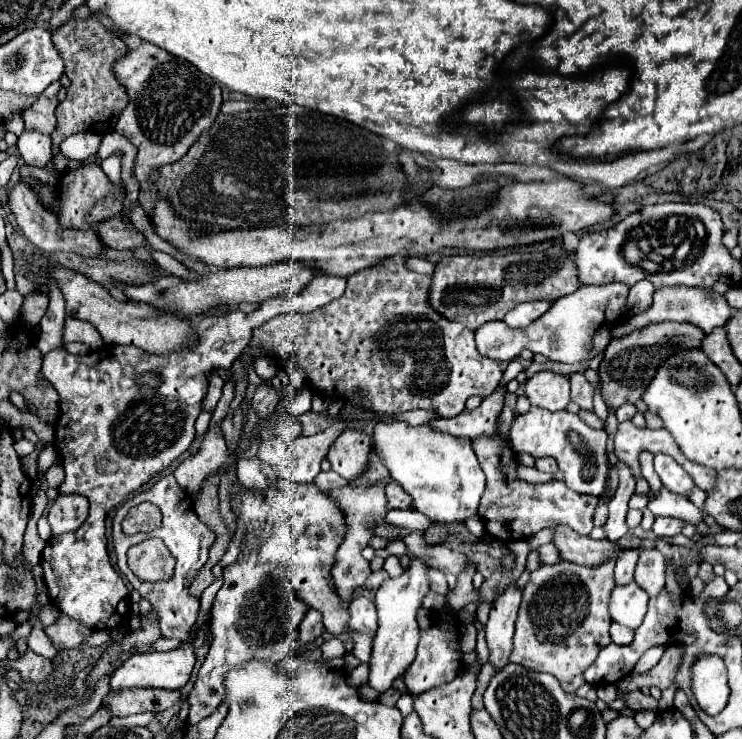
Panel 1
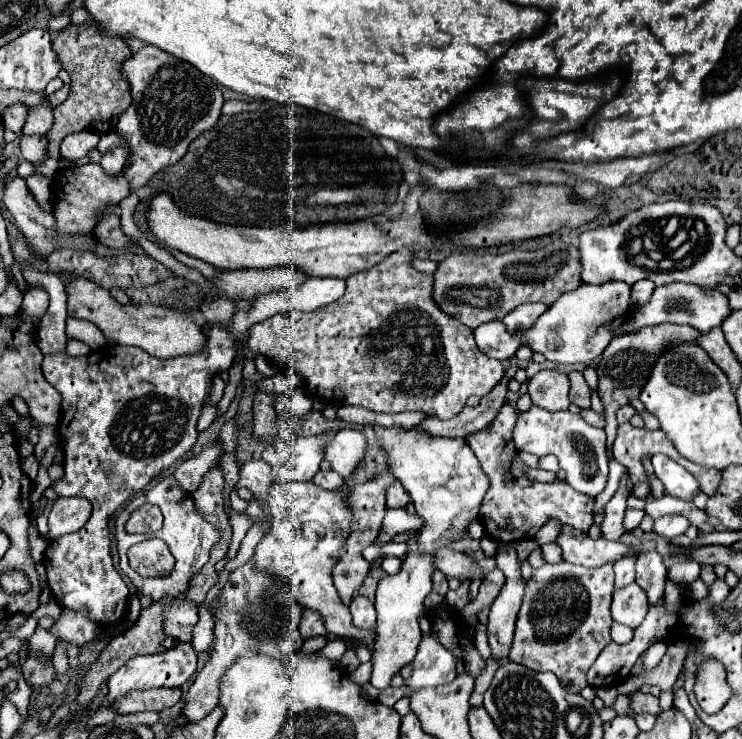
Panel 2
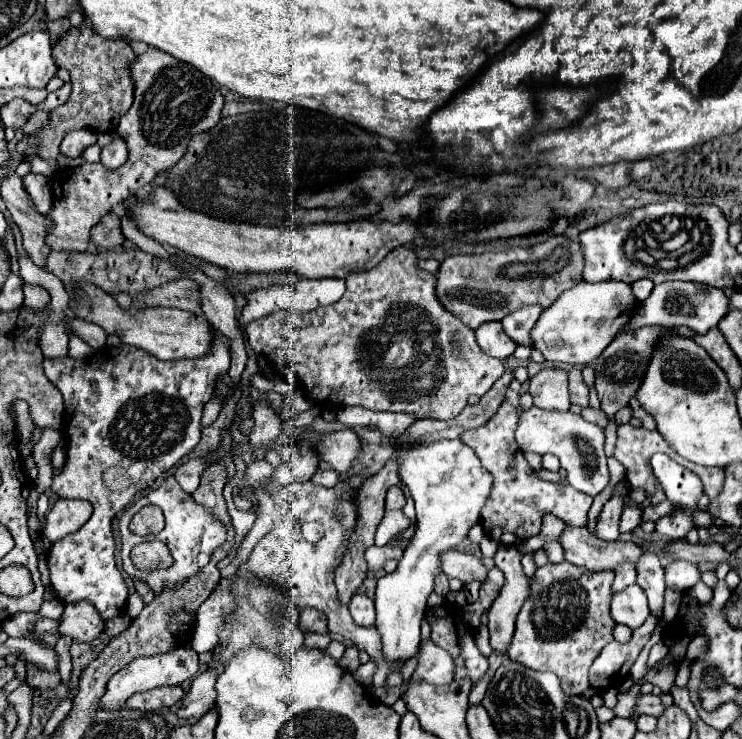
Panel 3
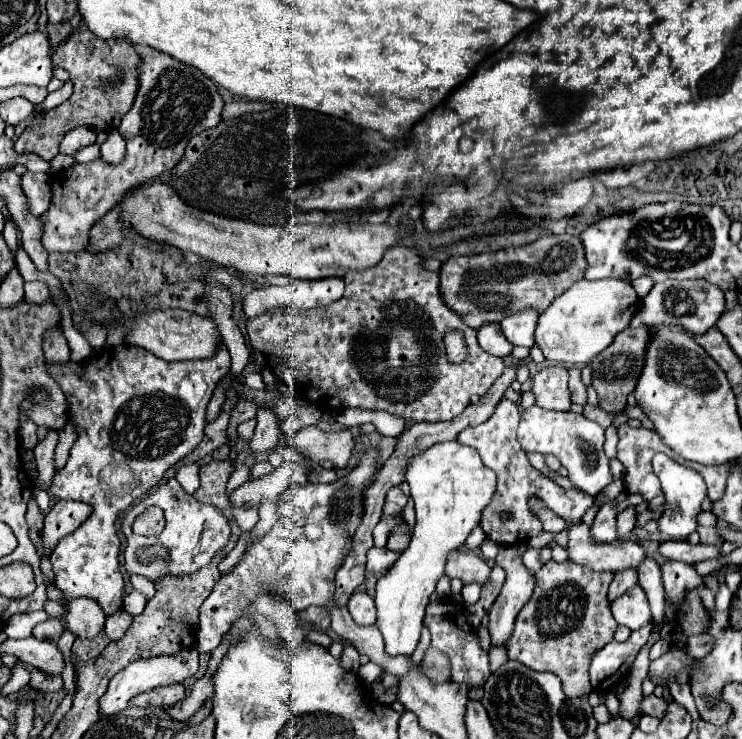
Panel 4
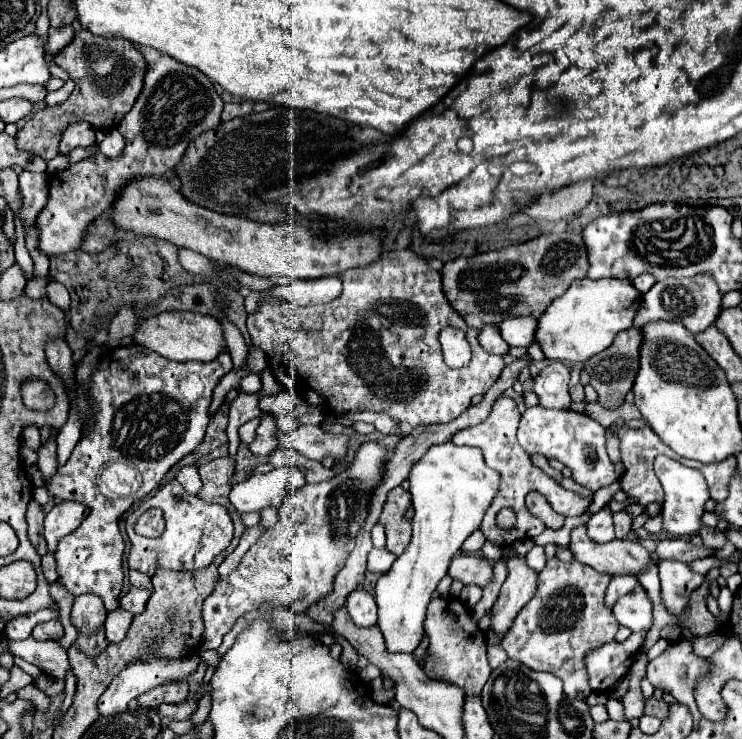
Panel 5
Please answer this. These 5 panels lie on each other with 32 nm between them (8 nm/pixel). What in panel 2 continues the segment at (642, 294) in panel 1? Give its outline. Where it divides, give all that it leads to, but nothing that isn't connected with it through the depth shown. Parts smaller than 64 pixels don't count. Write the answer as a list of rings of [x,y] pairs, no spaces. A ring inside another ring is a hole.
[[[638,280],[632,284],[632,308],[640,308],[640,304],[648,302],[648,296],[652,296],[654,284],[650,280]]]

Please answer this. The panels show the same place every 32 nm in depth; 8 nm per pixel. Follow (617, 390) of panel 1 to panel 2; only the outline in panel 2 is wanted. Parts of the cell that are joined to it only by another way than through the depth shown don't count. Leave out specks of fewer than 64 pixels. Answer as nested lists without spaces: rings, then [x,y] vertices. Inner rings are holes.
[[[660,324],[660,326],[644,326],[630,334],[618,334],[612,338],[612,344],[604,350],[604,354],[598,358],[596,372],[598,372],[598,396],[604,404],[604,416],[606,416],[606,450],[612,452],[614,438],[616,438],[616,412],[624,404],[630,404],[630,400],[638,398],[640,388],[644,386],[644,380],[648,378],[648,372],[652,368],[652,360],[668,348],[668,344],[678,342],[694,342],[696,336],[700,336],[694,328],[688,326],[676,326],[676,324]]]

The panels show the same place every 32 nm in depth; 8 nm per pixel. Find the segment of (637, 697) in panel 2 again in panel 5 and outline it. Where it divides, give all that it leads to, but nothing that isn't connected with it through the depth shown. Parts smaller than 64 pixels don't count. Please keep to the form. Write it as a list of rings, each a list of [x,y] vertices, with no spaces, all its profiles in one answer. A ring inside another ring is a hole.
[[[648,698],[648,700],[646,700],[646,710],[644,710],[644,714],[656,716],[656,718],[664,720],[664,716],[668,716],[668,712],[670,712],[670,704],[666,704],[664,700],[656,700],[656,698]]]

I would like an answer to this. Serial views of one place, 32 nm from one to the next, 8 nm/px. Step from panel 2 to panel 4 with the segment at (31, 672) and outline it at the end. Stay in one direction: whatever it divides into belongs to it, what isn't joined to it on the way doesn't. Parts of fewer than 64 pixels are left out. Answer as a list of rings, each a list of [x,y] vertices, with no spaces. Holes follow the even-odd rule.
[[[34,670],[30,686],[42,692],[60,692],[64,688],[64,682],[62,682],[62,676],[50,676],[46,672]]]

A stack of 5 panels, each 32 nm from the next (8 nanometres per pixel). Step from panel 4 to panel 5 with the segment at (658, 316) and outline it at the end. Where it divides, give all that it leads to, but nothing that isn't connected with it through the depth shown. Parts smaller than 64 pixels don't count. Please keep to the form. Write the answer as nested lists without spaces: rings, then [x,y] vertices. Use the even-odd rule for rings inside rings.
[[[696,274],[690,278],[666,278],[656,282],[642,296],[642,308],[634,318],[634,326],[640,328],[650,320],[668,320],[668,322],[680,322],[692,334],[696,334],[714,324],[716,316],[720,314],[720,300],[722,296],[718,292],[718,284],[710,274]]]

